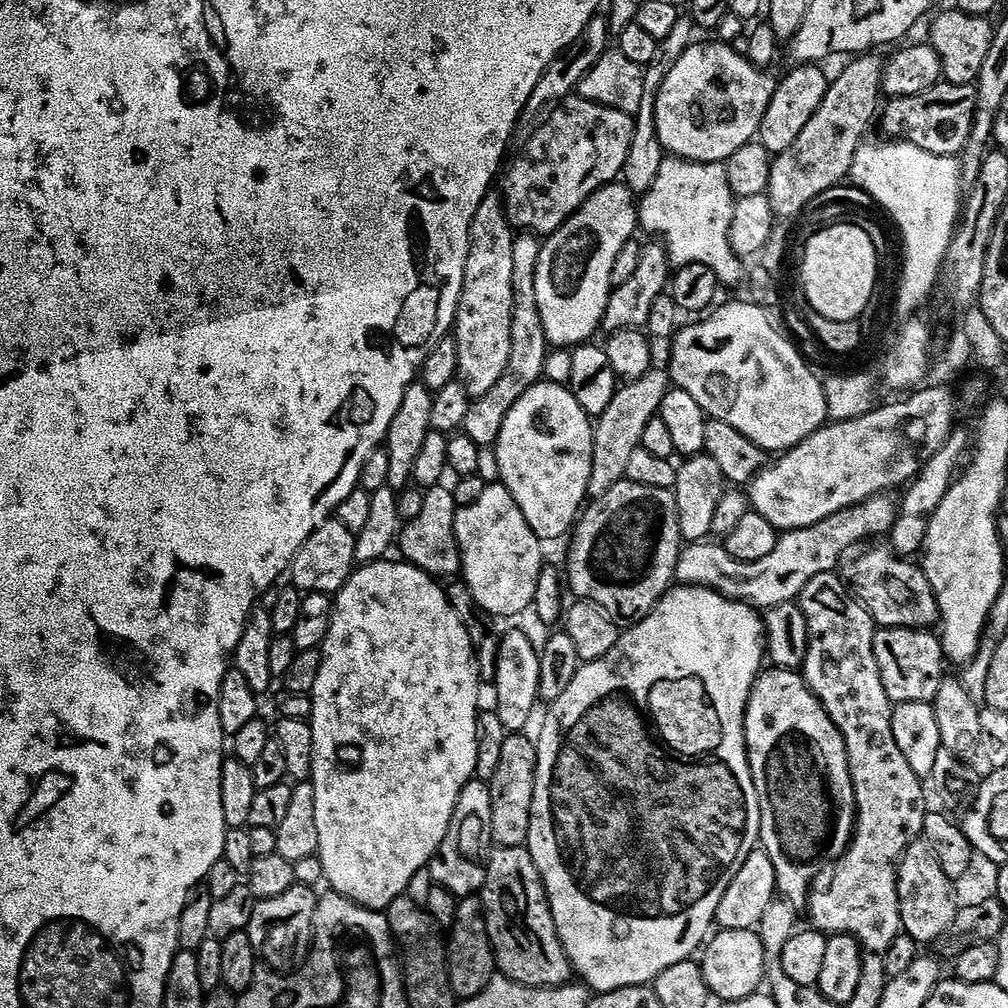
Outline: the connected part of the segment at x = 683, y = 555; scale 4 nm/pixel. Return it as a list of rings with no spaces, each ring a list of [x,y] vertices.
[[[891,495],[872,496],[864,503],[846,508],[814,526],[785,532],[777,539],[774,550],[757,560],[736,560],[728,553],[727,548],[719,543],[685,543],[676,559],[675,579],[684,586],[710,588],[727,600],[751,604],[757,610],[771,610],[779,604],[795,601],[812,578],[836,568],[835,564],[847,548],[862,543],[867,536],[891,533],[898,515],[898,504],[889,496]]]

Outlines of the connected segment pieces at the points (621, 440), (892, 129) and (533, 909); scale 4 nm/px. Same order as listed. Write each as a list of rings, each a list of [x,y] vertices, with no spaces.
[[[651,370],[640,380],[634,380],[617,387],[612,401],[595,421],[596,429],[590,432],[592,441],[592,463],[590,465],[590,488],[596,494],[603,494],[624,476],[632,451],[641,447],[640,439],[646,422],[657,415],[660,400],[670,387],[670,380],[663,371]]]
[[[941,82],[922,94],[897,96],[887,103],[882,108],[884,132],[888,135],[885,137],[893,141],[906,140],[909,144],[939,156],[959,157],[967,148],[972,123],[976,117],[975,84]]]
[[[496,846],[493,849],[492,857],[491,852],[487,857],[488,870],[486,866],[478,900],[482,905],[482,919],[497,969],[515,984],[531,988],[569,983],[574,969],[568,963],[568,956],[556,932],[552,905],[548,903],[548,894],[544,891],[544,882],[532,860],[532,853],[524,846]]]

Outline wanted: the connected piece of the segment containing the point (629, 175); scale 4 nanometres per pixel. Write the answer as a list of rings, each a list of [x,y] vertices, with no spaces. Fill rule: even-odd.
[[[684,22],[676,24],[673,32],[660,41],[660,49],[658,54],[654,54],[654,62],[647,64],[644,70],[644,97],[640,111],[634,117],[636,121],[634,138],[630,142],[630,154],[626,154],[626,166],[622,173],[622,182],[636,198],[645,196],[650,190],[666,157],[656,129],[656,95],[666,78],[666,74],[672,69],[672,64],[678,62],[678,58],[682,58],[684,49],[689,43],[687,27],[689,28],[689,25]]]

